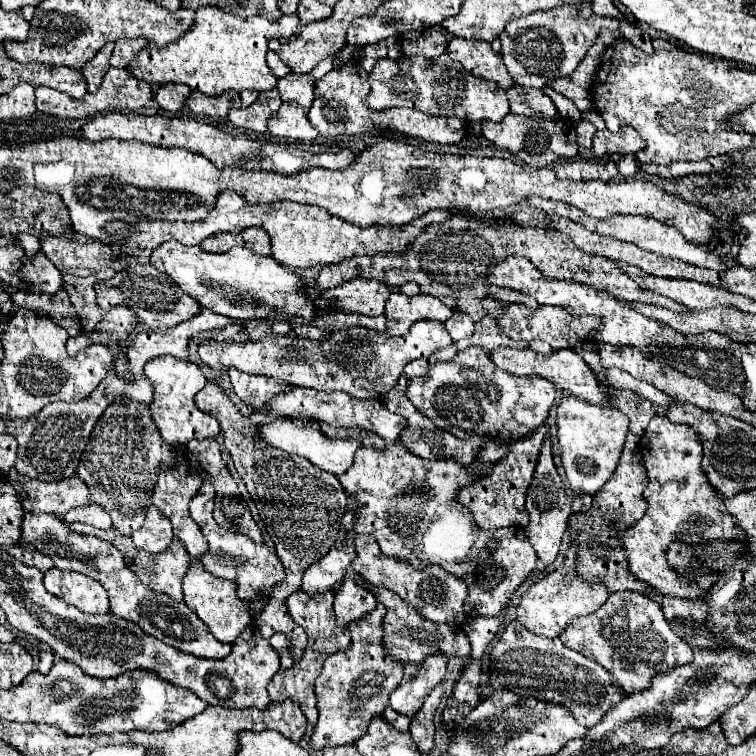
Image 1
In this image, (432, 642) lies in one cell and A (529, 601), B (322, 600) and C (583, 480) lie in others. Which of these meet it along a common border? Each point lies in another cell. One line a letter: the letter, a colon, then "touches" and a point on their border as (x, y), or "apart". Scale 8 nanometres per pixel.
A: apart
B: apart
C: apart

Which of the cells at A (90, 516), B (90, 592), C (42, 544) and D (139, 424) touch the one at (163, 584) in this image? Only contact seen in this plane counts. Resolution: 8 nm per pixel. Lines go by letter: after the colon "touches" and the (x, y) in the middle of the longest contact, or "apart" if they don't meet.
A: touches (90, 525)
B: apart
C: touches (125, 562)
D: touches (120, 532)

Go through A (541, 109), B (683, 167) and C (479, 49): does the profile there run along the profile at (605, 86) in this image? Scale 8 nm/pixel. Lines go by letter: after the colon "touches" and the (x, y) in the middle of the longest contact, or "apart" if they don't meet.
A: apart
B: touches (672, 162)
C: apart

